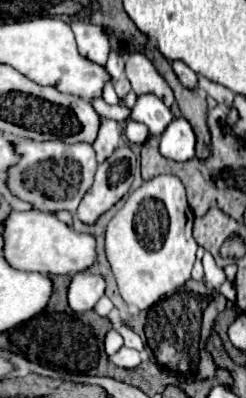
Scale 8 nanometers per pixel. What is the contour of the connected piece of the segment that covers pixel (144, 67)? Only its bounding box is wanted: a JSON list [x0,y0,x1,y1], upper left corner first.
[126,53,174,107]

